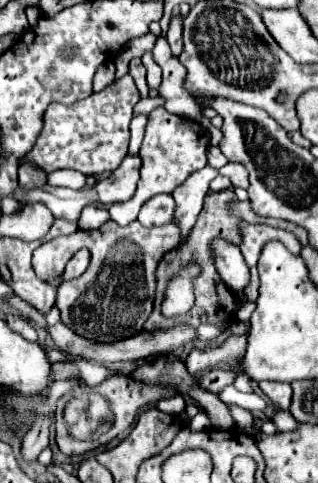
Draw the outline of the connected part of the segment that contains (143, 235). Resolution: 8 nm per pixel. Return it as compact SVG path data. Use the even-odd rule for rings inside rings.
M108 221L98 229L78 229L72 235L60 236L40 245L33 252L32 266L36 275L46 281L62 273L68 259L78 250L90 249L90 267L78 279L60 285L56 305L62 311L62 321L78 335L98 343L114 343L140 333L142 325L148 321L156 295L156 263L160 263L160 255L166 255L176 247L176 233L180 231L174 223L146 229L138 221L126 227Z

